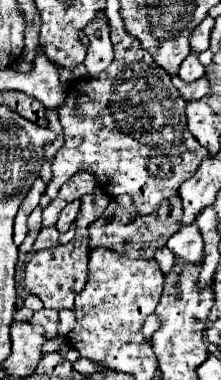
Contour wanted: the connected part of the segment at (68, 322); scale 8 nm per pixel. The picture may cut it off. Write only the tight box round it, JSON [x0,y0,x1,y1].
[58,311,76,335]

